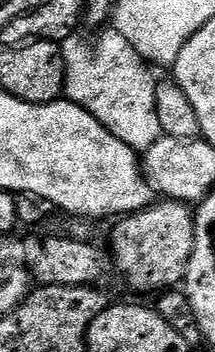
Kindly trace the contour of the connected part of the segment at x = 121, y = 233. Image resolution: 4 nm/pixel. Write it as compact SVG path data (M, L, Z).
M157 201L152 207L146 207L143 211L136 211L134 215L124 216L120 220L121 223L113 231L113 261L111 263L117 266L117 271L123 278L129 282L129 287L133 291L153 291L152 293L160 293L166 289L177 289L185 282L185 274L187 273L187 261L191 257L191 249L193 248L193 229L195 226L195 215L191 210L190 204L179 203L176 201Z

